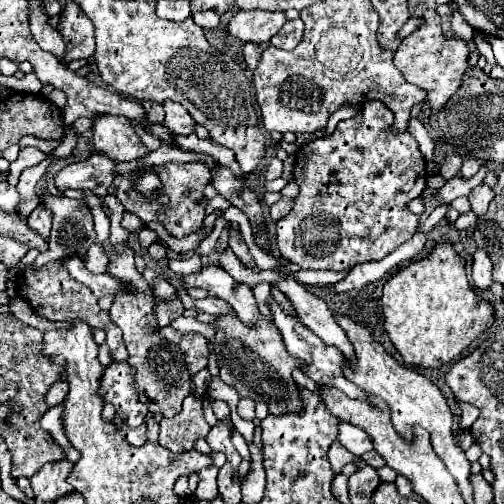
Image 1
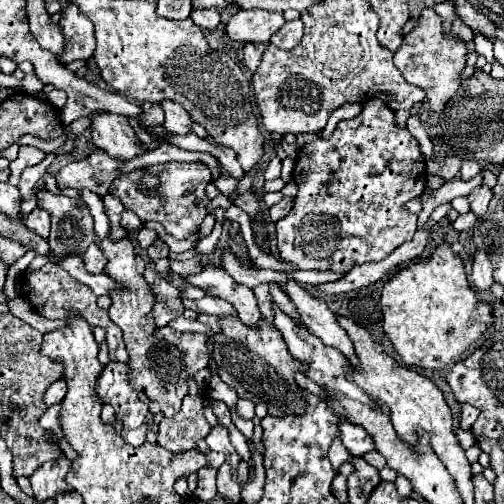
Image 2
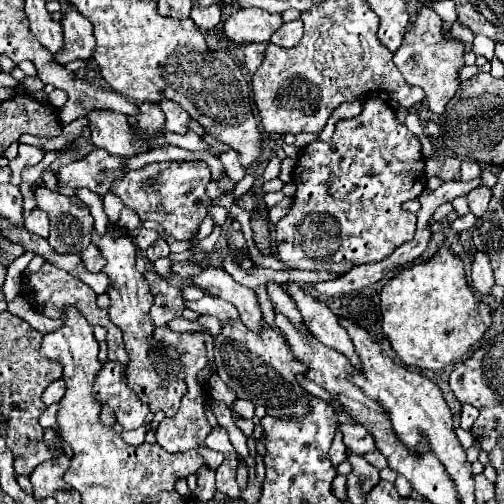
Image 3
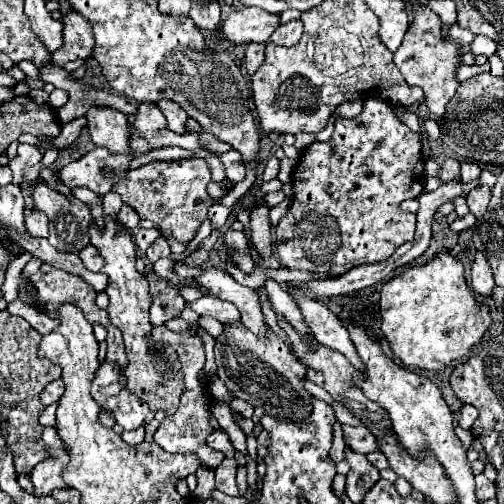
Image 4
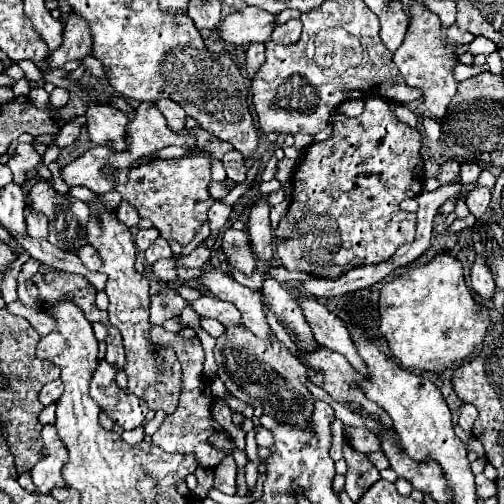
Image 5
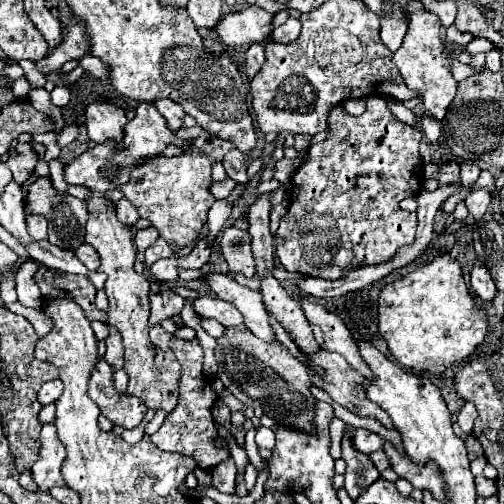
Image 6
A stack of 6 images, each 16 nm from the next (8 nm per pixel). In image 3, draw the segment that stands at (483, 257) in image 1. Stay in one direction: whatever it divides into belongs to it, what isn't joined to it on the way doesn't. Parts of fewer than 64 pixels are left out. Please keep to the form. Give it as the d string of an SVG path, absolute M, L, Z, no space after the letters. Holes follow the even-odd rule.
M476 252L476 258L472 262L472 288L480 294L490 294L494 286L494 276L492 276L492 266L488 264L488 258L484 252Z

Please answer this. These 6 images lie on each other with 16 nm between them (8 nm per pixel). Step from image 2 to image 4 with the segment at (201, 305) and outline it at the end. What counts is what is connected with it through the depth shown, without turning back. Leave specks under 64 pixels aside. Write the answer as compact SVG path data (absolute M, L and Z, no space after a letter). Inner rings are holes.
M204 294L200 300L188 302L188 306L190 306L196 314L200 314L200 316L212 316L212 318L220 320L220 322L226 324L226 326L240 322L240 312L236 310L236 306L224 302L224 300L216 298L216 296L206 296L206 294Z

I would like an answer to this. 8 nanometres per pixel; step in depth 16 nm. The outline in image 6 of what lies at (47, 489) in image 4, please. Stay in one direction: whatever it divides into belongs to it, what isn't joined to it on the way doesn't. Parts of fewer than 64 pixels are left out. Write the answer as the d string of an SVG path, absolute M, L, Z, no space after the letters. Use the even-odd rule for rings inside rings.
M46 422L42 428L42 446L40 446L40 460L32 466L34 482L40 486L40 490L50 490L52 486L64 486L64 478L60 472L60 466L66 458L66 450L60 444L56 436L56 426L52 422Z

